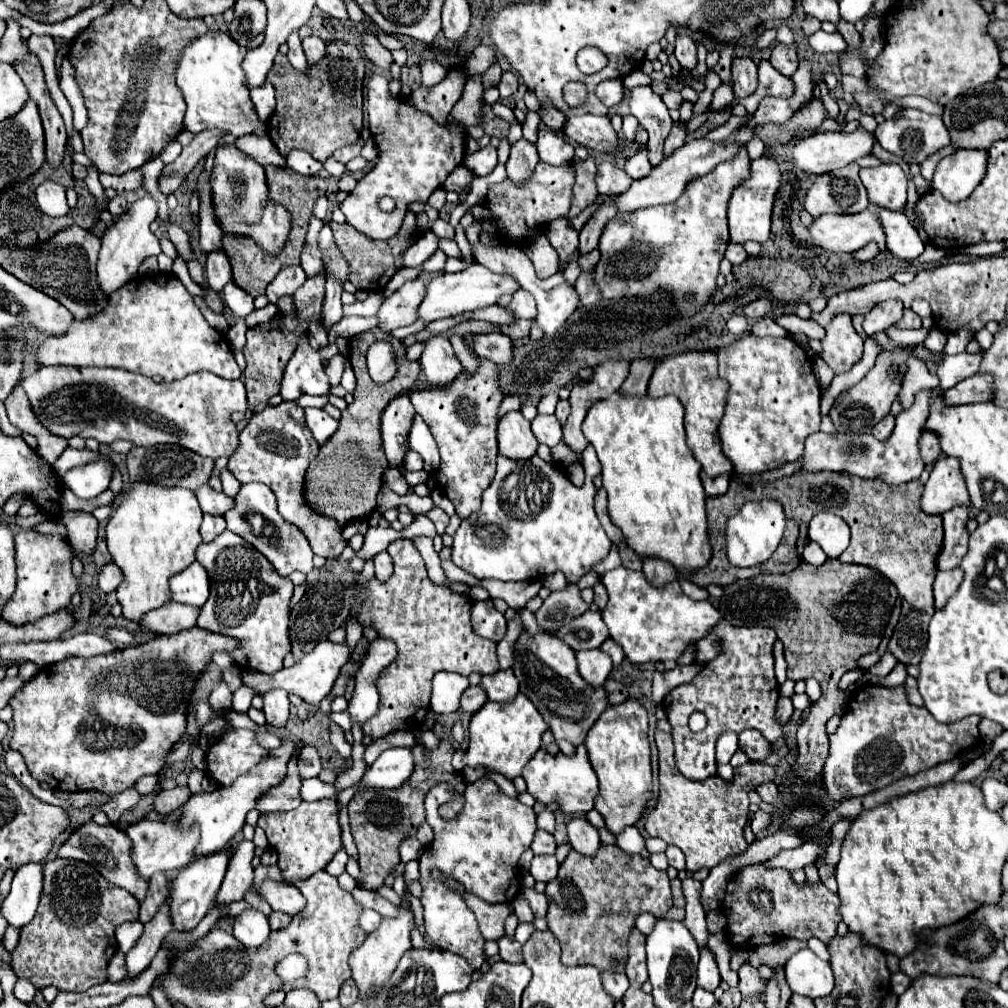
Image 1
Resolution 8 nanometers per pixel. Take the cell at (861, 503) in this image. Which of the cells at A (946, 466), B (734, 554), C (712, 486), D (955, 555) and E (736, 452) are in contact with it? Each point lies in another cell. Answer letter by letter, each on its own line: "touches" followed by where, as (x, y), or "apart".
A: touches (920, 505)
B: touches (736, 513)
C: touches (725, 492)
D: touches (942, 543)
E: touches (743, 474)

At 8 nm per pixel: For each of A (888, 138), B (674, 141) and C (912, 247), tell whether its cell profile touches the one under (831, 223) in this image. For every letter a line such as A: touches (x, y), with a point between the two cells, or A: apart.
A: apart
B: apart
C: touches (881, 226)

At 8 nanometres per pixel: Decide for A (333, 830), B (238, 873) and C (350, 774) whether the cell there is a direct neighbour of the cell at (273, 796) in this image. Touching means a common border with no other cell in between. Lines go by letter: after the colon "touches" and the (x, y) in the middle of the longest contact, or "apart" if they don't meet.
A: touches (282, 811)
B: apart
C: apart

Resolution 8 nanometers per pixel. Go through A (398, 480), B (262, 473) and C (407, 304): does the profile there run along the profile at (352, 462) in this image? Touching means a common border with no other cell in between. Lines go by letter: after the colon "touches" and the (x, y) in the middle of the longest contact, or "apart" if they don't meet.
A: touches (382, 478)
B: touches (305, 500)
C: touches (382, 331)

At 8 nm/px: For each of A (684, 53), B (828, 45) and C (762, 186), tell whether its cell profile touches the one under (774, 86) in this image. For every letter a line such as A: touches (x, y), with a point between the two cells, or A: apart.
A: apart
B: apart
C: apart

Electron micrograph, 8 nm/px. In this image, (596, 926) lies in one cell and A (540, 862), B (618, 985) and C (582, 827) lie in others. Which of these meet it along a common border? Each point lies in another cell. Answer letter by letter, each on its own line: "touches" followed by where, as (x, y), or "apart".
A: touches (555, 876)
B: touches (612, 970)
C: touches (587, 854)

